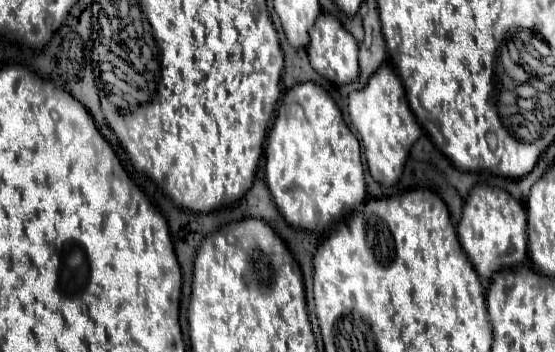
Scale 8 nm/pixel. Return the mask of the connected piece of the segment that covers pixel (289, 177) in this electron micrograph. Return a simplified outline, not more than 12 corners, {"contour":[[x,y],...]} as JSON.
{"contour":[[321,85],[283,95],[265,181],[295,229],[363,203],[359,141]]}

